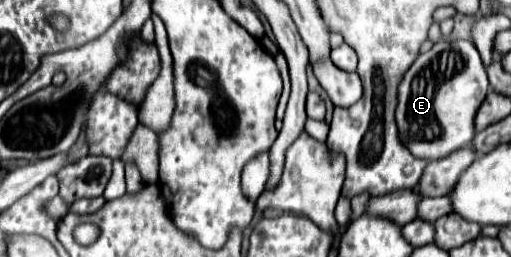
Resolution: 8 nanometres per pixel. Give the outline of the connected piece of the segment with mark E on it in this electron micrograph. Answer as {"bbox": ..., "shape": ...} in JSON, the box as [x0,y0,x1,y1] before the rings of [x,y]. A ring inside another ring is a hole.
{"bbox":[397,40,489,160],"shape":[[[439,40],[425,54],[419,54],[399,84],[397,130],[409,152],[423,160],[439,160],[469,146],[475,136],[473,118],[489,92],[489,80],[481,56],[469,40]]]}

